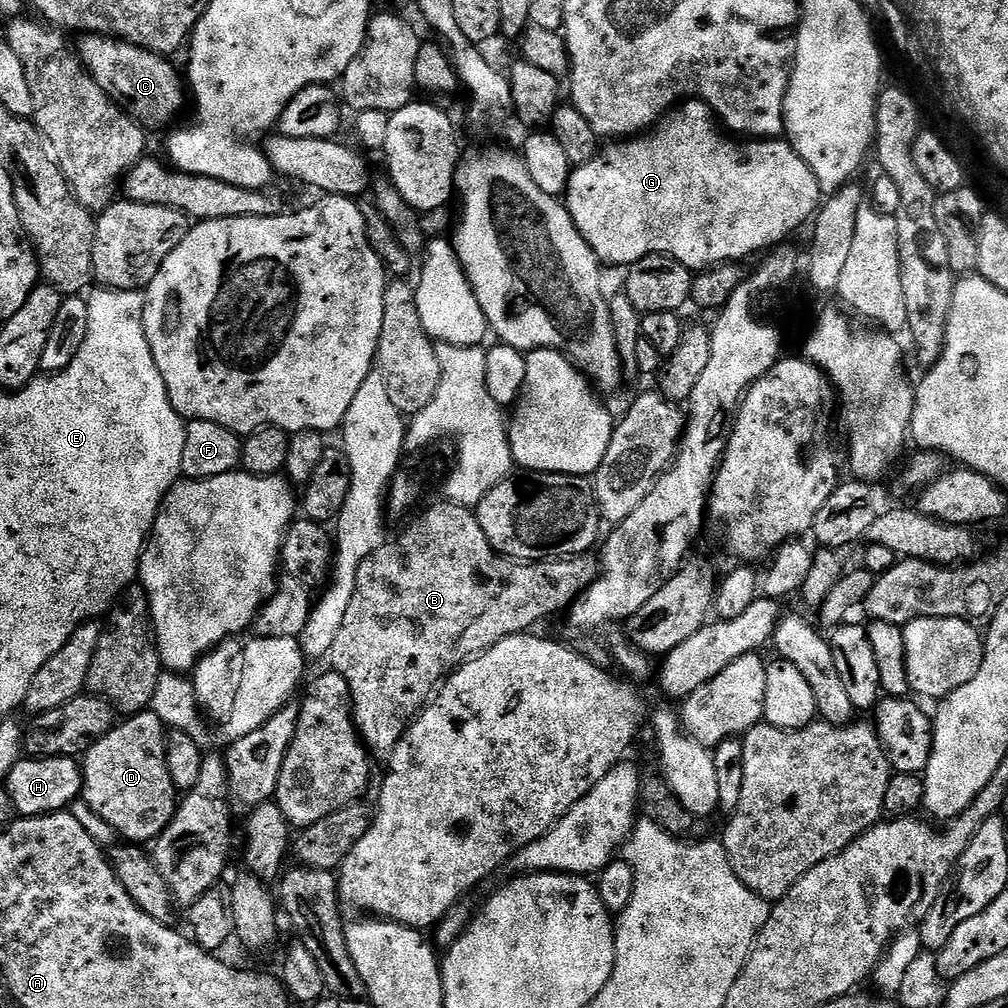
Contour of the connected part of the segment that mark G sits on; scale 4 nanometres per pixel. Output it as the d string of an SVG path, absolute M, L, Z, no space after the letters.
M689 98L679 106L673 107L655 125L654 130L647 134L637 135L635 138L624 138L619 142L609 144L612 145L609 148L607 145L603 150L597 152L596 157L590 162L573 167L566 193L566 207L568 213L574 218L574 226L578 226L582 238L586 238L590 250L594 250L594 254L604 266L608 266L608 264L631 266L648 256L669 256L693 270L707 270L713 266L727 265L729 262L744 262L747 256L752 256L755 252L763 253L765 250L779 245L783 241L780 239L787 232L802 227L807 220L809 223L815 217L822 203L818 178L814 178L810 166L806 166L806 162L802 162L802 158L793 150L791 144L780 138L756 138L751 142L741 142L722 131L712 109L702 100Z

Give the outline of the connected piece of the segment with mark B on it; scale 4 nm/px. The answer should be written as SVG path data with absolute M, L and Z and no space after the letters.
M443 502L428 508L397 540L389 539L380 549L370 554L360 565L357 574L357 586L354 588L354 598L347 607L346 618L343 619L342 630L335 639L330 653L331 667L350 686L352 696L352 719L356 722L356 731L360 733L360 739L366 745L369 753L384 752L391 753L398 741L404 736L408 725L416 719L424 710L424 705L433 699L434 693L439 689L442 681L451 676L460 665L467 660L473 660L475 656L481 656L488 648L493 648L498 642L502 642L508 636L519 636L527 633L539 620L552 616L555 612L571 609L574 601L581 596L589 586L600 576L599 559L595 555L585 554L583 556L569 556L563 560L537 560L535 562L521 562L509 560L501 556L490 546L486 534L482 534L482 526L478 522L475 511L464 508L460 504Z

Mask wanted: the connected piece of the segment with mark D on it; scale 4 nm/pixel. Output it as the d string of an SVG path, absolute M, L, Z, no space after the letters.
M145 710L136 713L135 716L121 719L84 753L82 798L89 804L94 814L114 829L121 841L131 842L137 846L147 845L147 840L152 842L159 838L174 818L178 807L178 793L172 784L170 770L166 766L167 749L165 724L159 720L158 714Z

